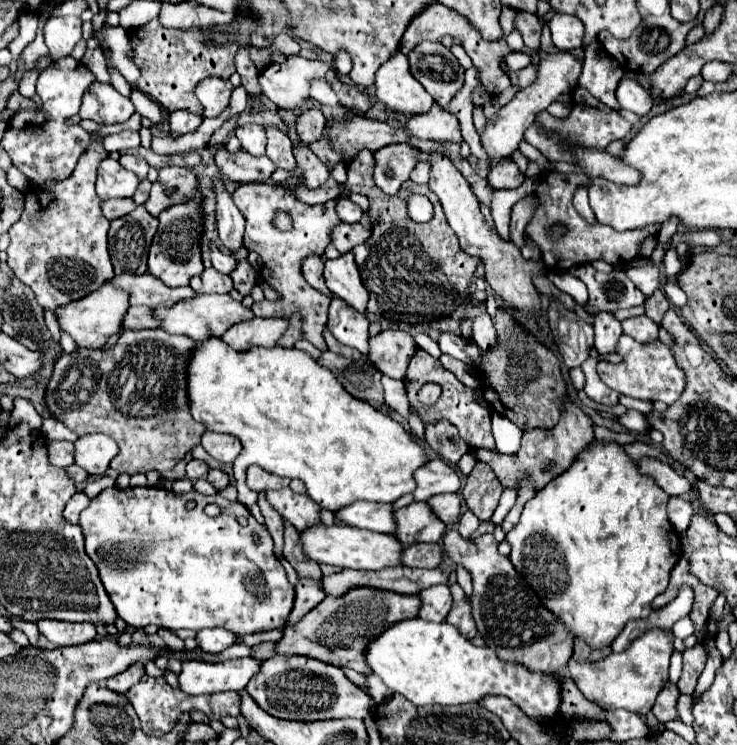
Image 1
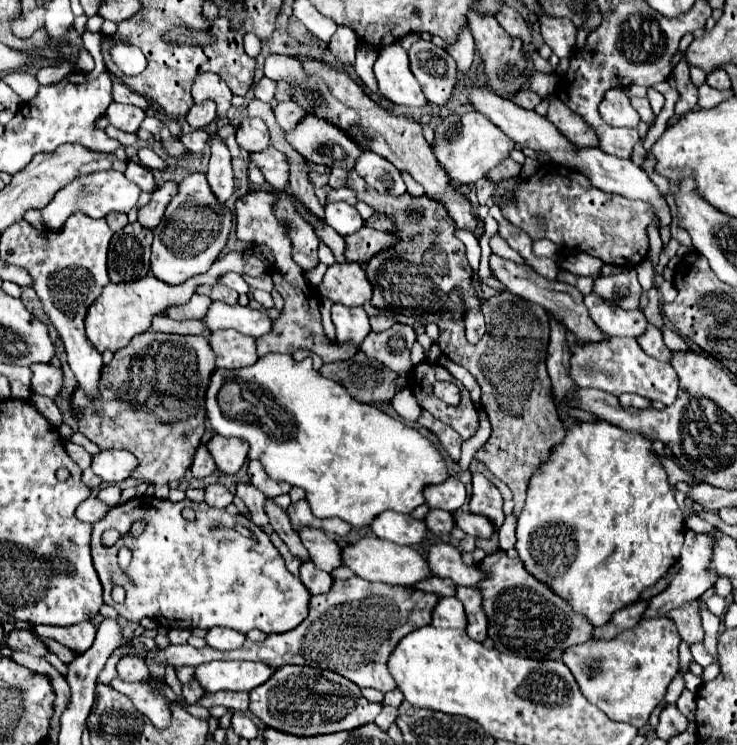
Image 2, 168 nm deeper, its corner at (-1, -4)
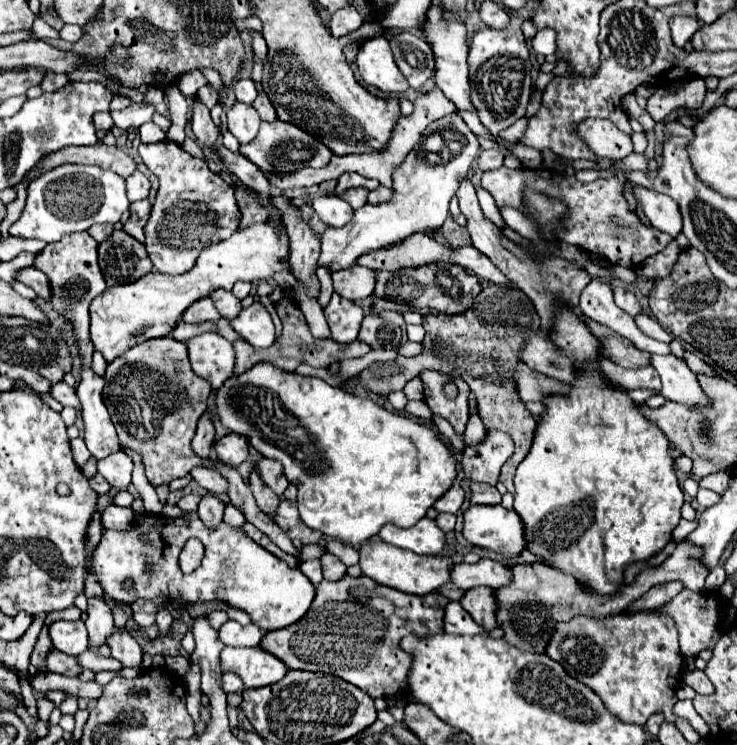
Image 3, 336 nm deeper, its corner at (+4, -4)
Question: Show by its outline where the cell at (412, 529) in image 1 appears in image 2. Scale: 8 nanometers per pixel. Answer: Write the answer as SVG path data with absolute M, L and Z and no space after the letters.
M433 509L429 511L429 515L425 517L425 523L427 523L427 529L433 533L433 535L445 535L445 533L451 533L453 525L455 525L455 519L451 513L447 511L441 511L441 509Z

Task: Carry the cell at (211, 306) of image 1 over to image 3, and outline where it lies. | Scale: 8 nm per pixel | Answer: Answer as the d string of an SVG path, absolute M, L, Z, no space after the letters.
M258 301L252 303L248 309L242 309L228 323L240 337L244 337L254 347L270 347L276 339L270 313Z

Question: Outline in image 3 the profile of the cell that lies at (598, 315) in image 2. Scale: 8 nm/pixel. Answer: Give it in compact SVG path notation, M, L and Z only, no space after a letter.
M592 279L580 297L580 309L586 317L594 319L600 325L610 327L620 337L628 339L634 347L648 353L670 353L666 343L660 343L648 335L644 335L638 325L634 323L634 317L630 317L626 311L622 311L614 299L612 299L612 287L608 283L602 283L598 279Z

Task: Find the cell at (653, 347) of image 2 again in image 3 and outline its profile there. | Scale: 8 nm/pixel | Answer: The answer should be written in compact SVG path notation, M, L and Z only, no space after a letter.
M650 355L652 365L658 369L662 379L662 395L670 401L684 405L706 405L708 399L702 393L696 375L676 355Z

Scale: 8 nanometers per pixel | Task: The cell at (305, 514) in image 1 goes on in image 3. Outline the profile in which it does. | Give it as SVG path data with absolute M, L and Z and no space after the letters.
M328 551L320 557L320 563L322 563L324 579L328 579L328 581L338 581L346 573L346 565L336 555L332 555Z

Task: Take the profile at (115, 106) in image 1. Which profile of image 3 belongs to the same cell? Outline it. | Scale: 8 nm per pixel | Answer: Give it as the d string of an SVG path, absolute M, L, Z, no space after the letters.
M134 103L132 107L122 109L122 111L112 111L110 115L112 115L114 125L118 129L128 131L130 127L138 129L142 123L150 121L152 113L154 113L154 105L150 105L150 103Z

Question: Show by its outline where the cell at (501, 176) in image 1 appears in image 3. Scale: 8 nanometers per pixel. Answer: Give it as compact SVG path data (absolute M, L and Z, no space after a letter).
M498 149L482 151L482 155L478 157L478 167L482 171L494 171L494 169L500 169L502 165L504 165L504 155Z

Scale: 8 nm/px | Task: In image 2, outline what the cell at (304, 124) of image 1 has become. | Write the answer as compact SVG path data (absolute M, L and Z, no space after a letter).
M279 101L273 107L273 113L283 131L291 131L305 117L305 111L299 105L295 105L293 101Z

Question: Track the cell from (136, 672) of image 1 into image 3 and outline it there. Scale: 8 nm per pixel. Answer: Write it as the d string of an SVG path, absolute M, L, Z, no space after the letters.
M122 631L122 633L114 635L114 639L110 639L108 645L112 649L112 657L118 659L122 663L122 667L140 667L142 649L130 633Z

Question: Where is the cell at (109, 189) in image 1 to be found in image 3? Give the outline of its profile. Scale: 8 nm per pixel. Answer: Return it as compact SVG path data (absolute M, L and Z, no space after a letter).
M62 165L48 171L28 187L26 207L22 217L10 227L10 235L24 239L58 241L70 231L88 231L94 223L118 223L130 207L124 179L112 171L88 165Z

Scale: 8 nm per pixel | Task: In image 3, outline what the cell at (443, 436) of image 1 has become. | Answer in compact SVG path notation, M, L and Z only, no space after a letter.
M420 399L420 401L408 401L406 413L412 415L412 417L416 417L416 419L422 419L422 421L426 421L426 423L432 423L432 421L434 421L434 415L432 415L430 407L428 407L422 399Z

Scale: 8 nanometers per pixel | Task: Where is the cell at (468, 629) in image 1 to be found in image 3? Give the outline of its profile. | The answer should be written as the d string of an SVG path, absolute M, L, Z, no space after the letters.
M474 587L468 589L464 593L464 597L460 599L460 605L472 615L472 619L486 631L490 633L496 623L494 623L494 597L492 597L492 589L490 587Z

